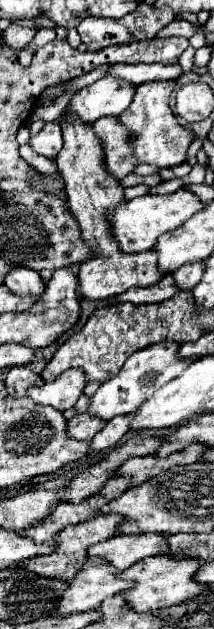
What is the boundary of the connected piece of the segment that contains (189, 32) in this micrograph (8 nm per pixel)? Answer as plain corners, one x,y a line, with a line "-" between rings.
173,19
171,25
167,25
165,29
161,29
157,37
173,37
173,35
177,35
177,37
187,37
189,39
189,37
193,37
195,31
197,31
197,27
193,27
189,21

